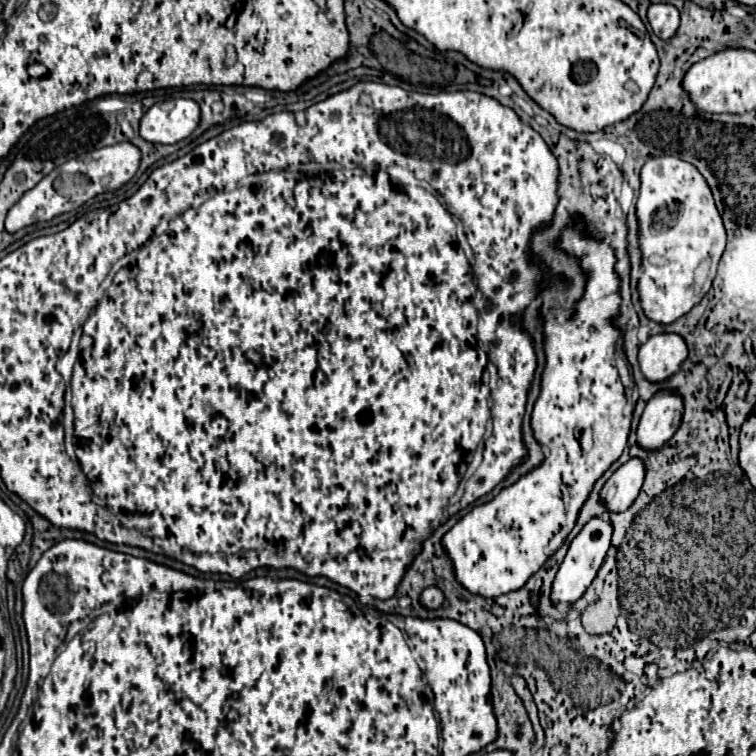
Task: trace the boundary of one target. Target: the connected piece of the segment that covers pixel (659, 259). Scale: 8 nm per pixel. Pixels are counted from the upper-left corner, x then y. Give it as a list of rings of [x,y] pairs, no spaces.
[[[674,155],[654,157],[642,167],[640,179],[642,187],[636,203],[636,215],[640,221],[640,247],[644,255],[644,271],[640,273],[638,283],[642,307],[652,321],[672,323],[674,319],[686,315],[710,291],[718,261],[726,249],[726,227],[720,211],[716,209],[710,185],[692,163]]]

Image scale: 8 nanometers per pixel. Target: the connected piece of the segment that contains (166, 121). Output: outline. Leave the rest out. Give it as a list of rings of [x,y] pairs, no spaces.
[[[168,99],[152,105],[140,119],[140,135],[150,143],[178,143],[200,123],[200,107],[192,99]]]

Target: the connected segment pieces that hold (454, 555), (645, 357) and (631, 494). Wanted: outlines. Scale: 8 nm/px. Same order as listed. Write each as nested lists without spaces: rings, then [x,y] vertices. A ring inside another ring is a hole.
[[[576,213],[570,217],[570,223],[566,229],[562,229],[558,247],[574,257],[586,277],[584,293],[576,301],[572,317],[562,317],[554,309],[540,307],[540,315],[544,319],[542,333],[544,333],[544,353],[546,353],[546,365],[542,371],[540,381],[540,395],[534,403],[532,411],[532,431],[534,439],[548,449],[548,455],[544,461],[534,467],[530,473],[520,477],[514,485],[504,487],[500,495],[496,495],[492,501],[472,507],[450,531],[442,537],[442,549],[450,557],[454,565],[454,577],[456,581],[468,589],[474,595],[480,597],[498,597],[510,591],[522,589],[528,579],[546,563],[552,553],[556,553],[562,543],[566,541],[566,535],[574,529],[576,519],[580,515],[582,505],[588,501],[590,491],[594,483],[608,471],[608,467],[622,455],[628,433],[630,433],[630,421],[632,411],[638,401],[638,385],[632,373],[632,365],[628,363],[628,393],[626,385],[622,383],[620,371],[618,371],[618,353],[622,351],[622,331],[616,325],[618,313],[620,313],[620,277],[616,273],[616,251],[610,243],[596,237],[588,231],[586,219]],[[582,427],[592,427],[592,441],[594,447],[590,453],[582,453],[578,445],[578,435]]]
[[[658,333],[640,347],[640,369],[650,381],[664,381],[674,375],[688,357],[686,341],[676,333]]]
[[[638,457],[628,459],[606,481],[604,489],[600,491],[602,501],[608,505],[610,511],[628,509],[628,505],[632,505],[632,501],[638,497],[642,483],[644,483],[644,477],[646,477],[644,461]]]

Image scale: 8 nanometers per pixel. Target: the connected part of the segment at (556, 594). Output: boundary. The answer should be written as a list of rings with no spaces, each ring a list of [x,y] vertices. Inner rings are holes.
[[[592,517],[582,527],[582,531],[570,543],[570,549],[568,549],[568,553],[560,565],[560,571],[552,583],[552,601],[554,603],[574,603],[582,597],[586,587],[596,577],[596,571],[600,569],[600,565],[612,545],[612,533],[614,533],[614,527],[610,523],[610,519],[602,519],[602,517]]]

